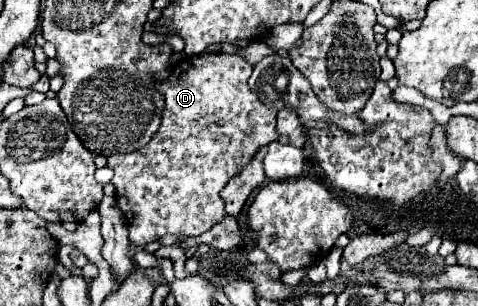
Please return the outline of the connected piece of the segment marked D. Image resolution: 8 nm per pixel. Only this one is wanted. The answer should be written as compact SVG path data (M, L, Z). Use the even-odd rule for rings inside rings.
M207 52L193 56L191 62L175 64L171 76L165 82L157 82L159 92L165 96L159 130L147 146L129 154L113 154L107 162L115 172L115 198L127 218L131 244L145 246L165 234L199 236L223 220L225 206L219 192L263 146L279 136L275 130L275 108L265 106L247 86L251 72L253 66L239 54Z

